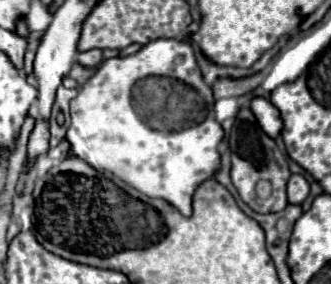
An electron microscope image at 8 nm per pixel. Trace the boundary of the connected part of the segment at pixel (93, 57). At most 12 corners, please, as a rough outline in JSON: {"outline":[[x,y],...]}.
{"outline":[[101,49],[79,53],[77,61],[85,67],[101,63]]}

